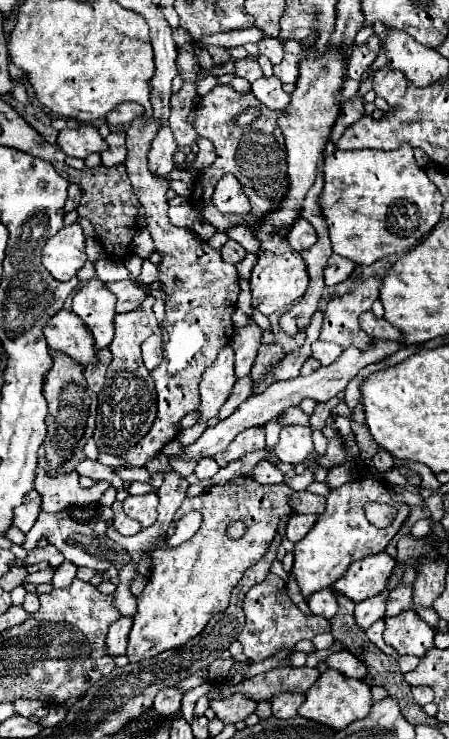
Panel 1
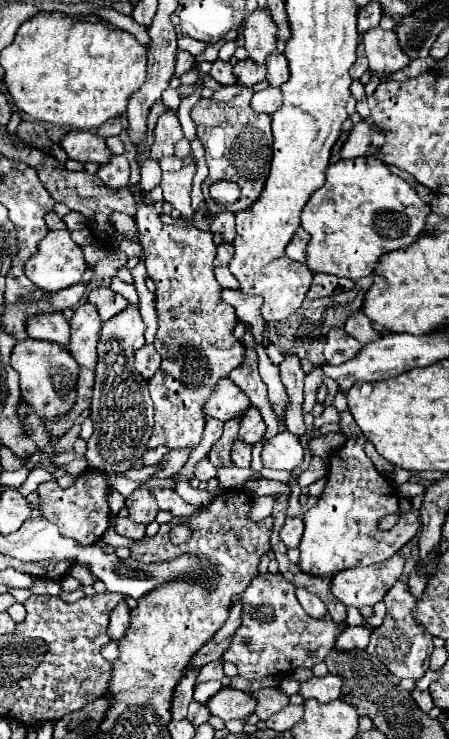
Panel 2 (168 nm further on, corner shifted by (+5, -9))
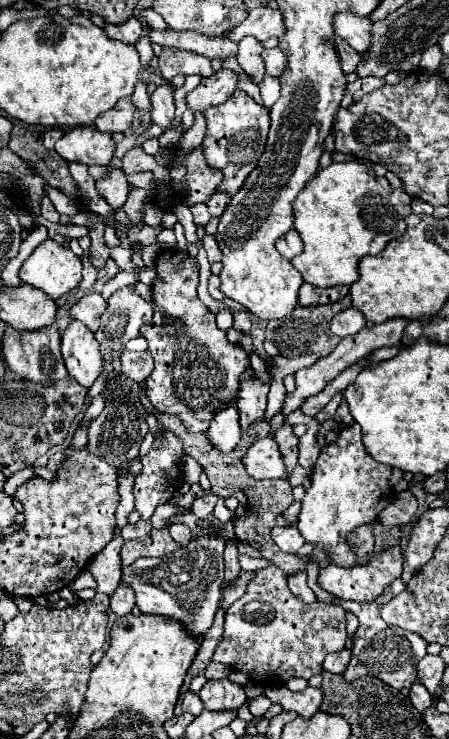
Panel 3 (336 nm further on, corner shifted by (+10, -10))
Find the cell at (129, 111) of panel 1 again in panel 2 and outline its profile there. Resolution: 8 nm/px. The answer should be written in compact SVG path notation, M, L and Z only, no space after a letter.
M125 115L117 117L117 119L111 119L109 123L103 123L99 129L97 129L97 135L99 137L111 137L111 135L121 135L125 129L127 129L127 119Z

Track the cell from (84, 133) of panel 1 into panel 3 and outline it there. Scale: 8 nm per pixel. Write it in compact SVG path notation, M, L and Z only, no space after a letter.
M94 126L72 128L56 142L56 152L66 162L80 162L86 166L108 166L114 156L112 134L100 132Z

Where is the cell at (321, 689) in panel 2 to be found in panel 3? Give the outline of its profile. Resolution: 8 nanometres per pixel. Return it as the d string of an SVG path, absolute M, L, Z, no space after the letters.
M268 686L264 694L272 700L282 704L284 710L294 710L302 718L312 718L322 702L320 688L306 688L302 692L290 692L286 686Z

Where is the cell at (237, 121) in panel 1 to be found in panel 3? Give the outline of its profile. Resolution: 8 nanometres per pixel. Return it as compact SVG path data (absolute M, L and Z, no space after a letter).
M236 90L224 104L204 110L204 118L206 118L206 136L202 142L204 156L208 164L212 164L212 168L220 168L224 174L224 180L218 190L224 190L228 196L234 196L244 184L246 176L252 172L252 168L256 168L258 158L264 152L270 128L268 110L256 104L246 92Z

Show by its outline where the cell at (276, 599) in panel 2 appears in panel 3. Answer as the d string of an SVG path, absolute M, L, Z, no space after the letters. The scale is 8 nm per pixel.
M268 566L262 570L256 570L256 578L248 584L248 592L236 600L236 604L230 606L226 612L224 622L224 634L218 642L212 660L228 664L232 670L248 674L250 680L254 680L260 686L284 686L290 678L310 678L314 674L322 674L322 662L326 654L338 652L344 648L346 642L346 610L342 606L332 606L324 602L304 604L300 598L292 596L290 588L286 586L286 576L276 566Z

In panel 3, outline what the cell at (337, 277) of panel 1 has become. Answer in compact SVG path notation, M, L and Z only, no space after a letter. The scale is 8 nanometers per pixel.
M302 284L298 292L300 306L318 306L318 304L332 304L342 300L348 294L348 286L334 286L334 288L316 288L312 284Z

